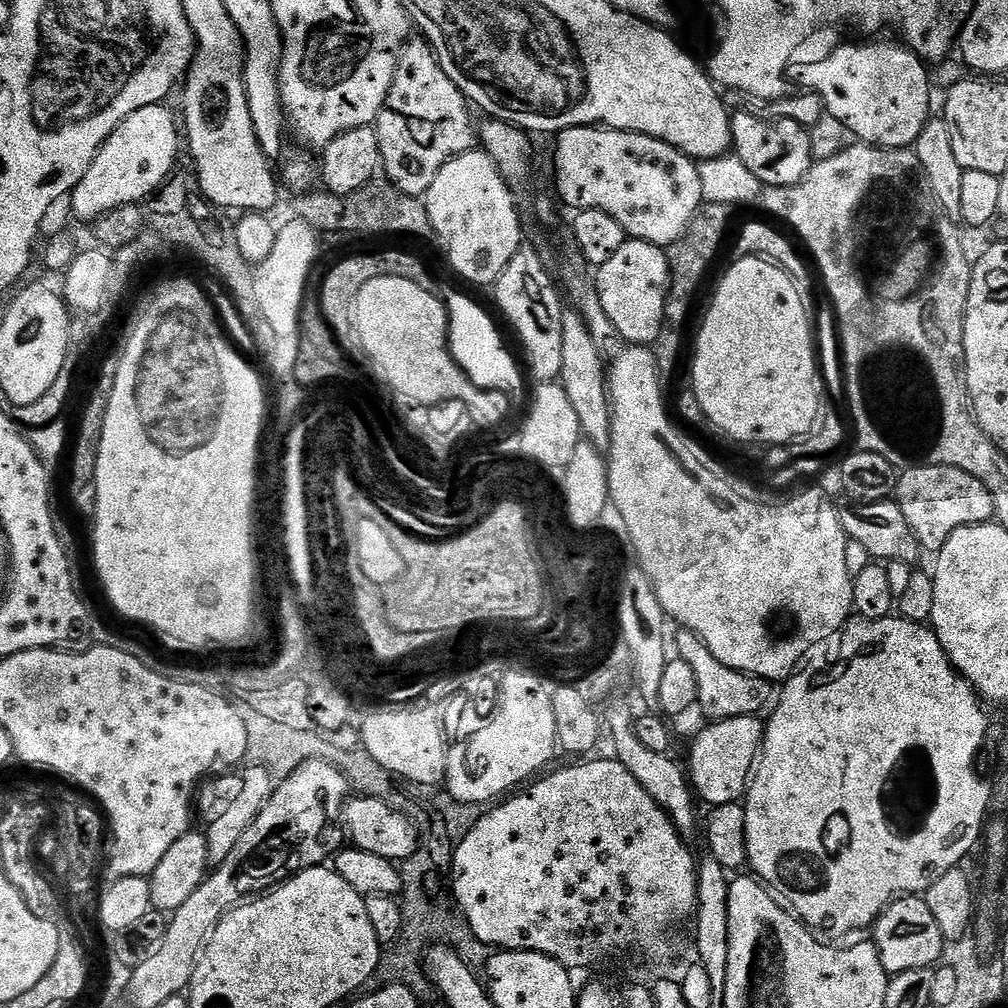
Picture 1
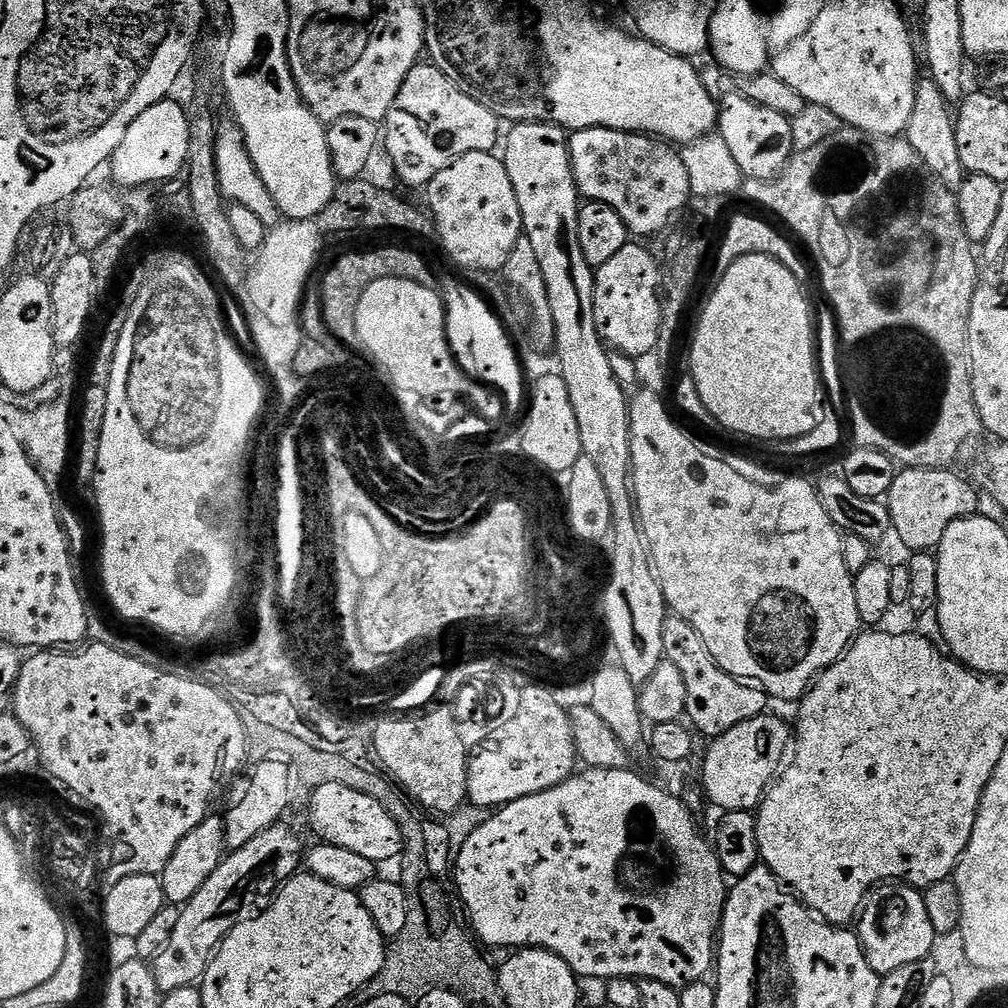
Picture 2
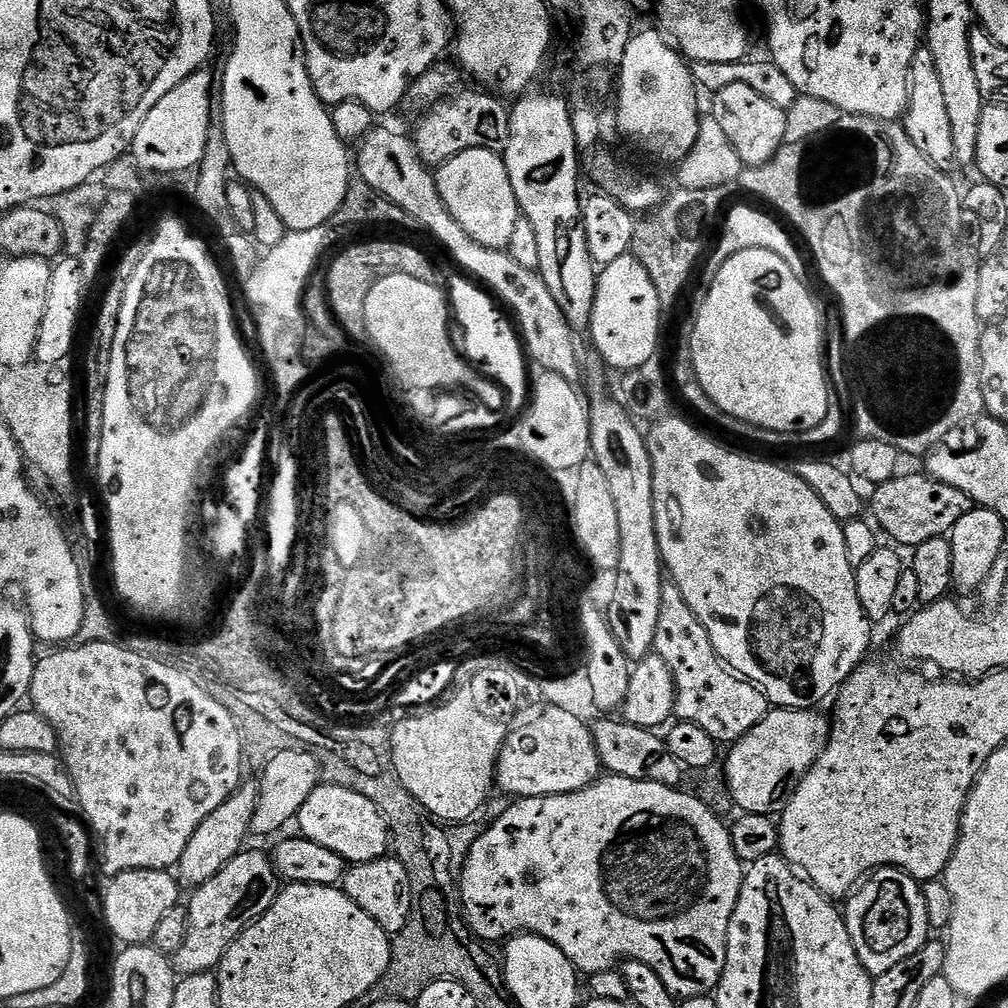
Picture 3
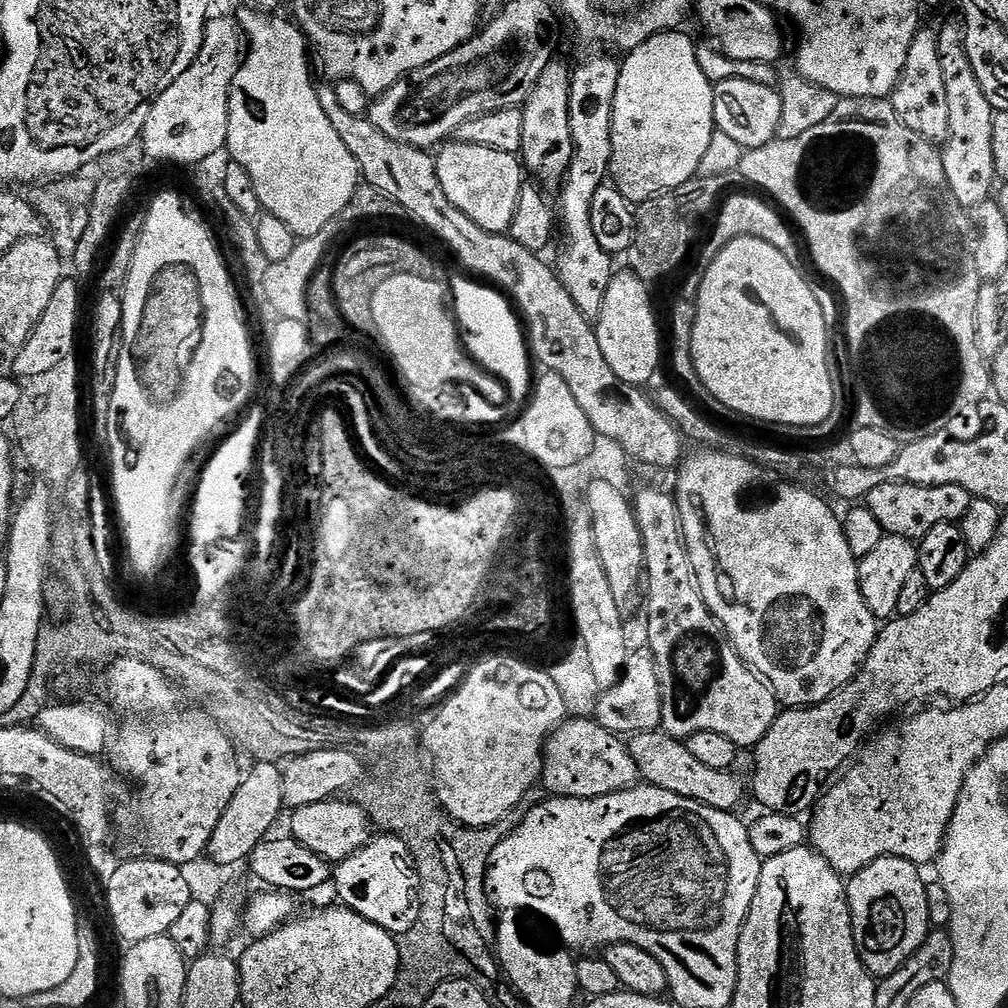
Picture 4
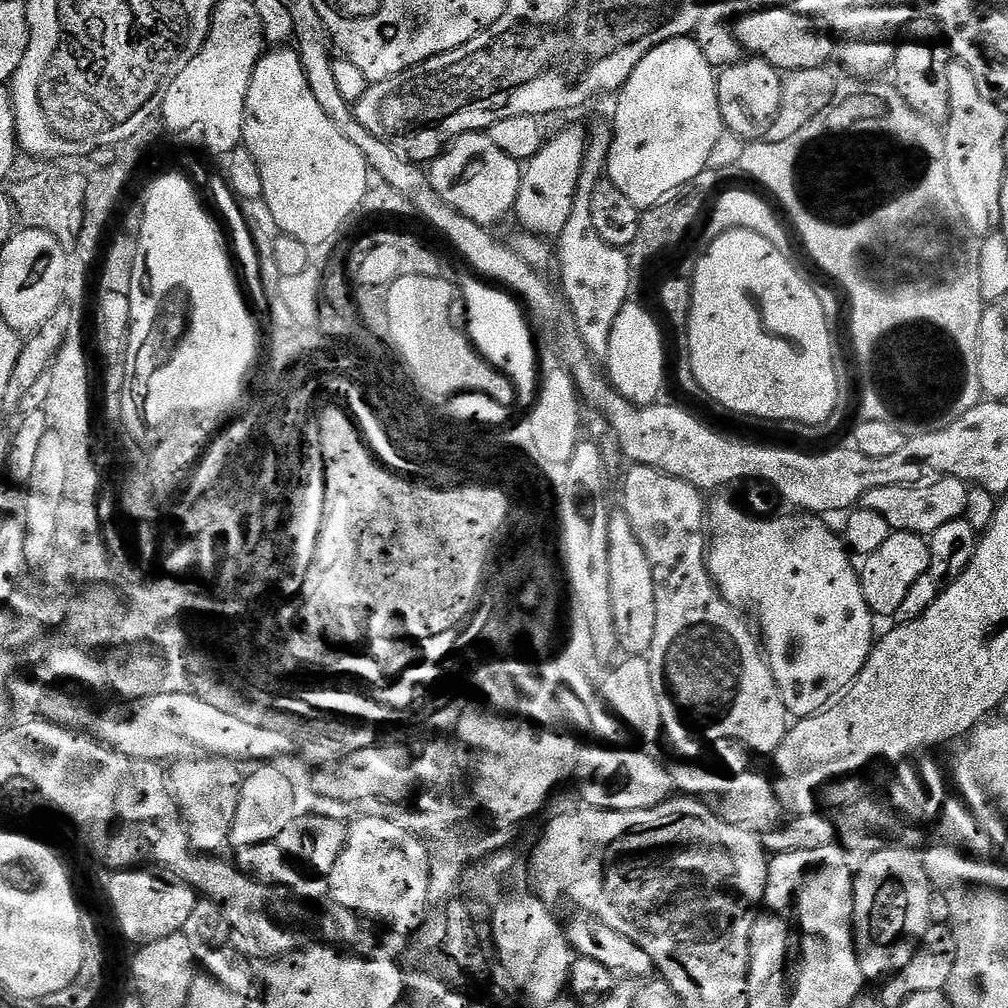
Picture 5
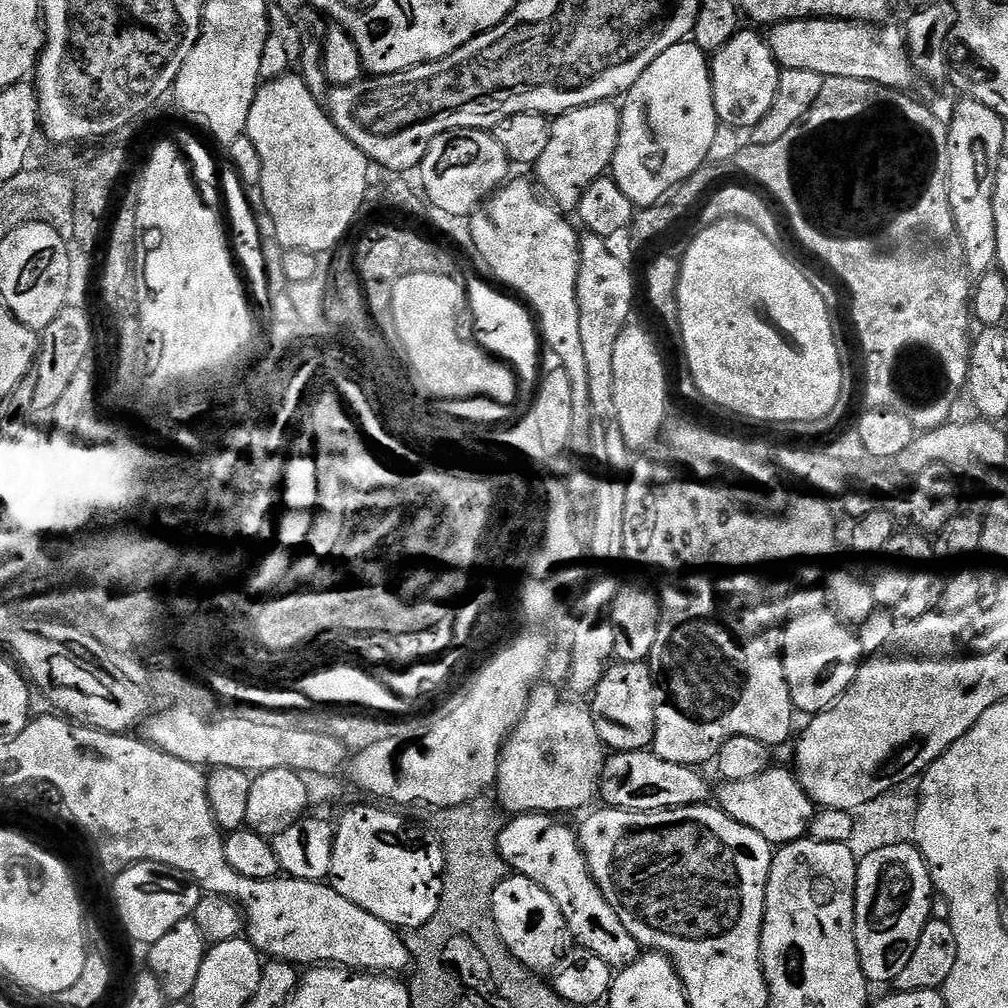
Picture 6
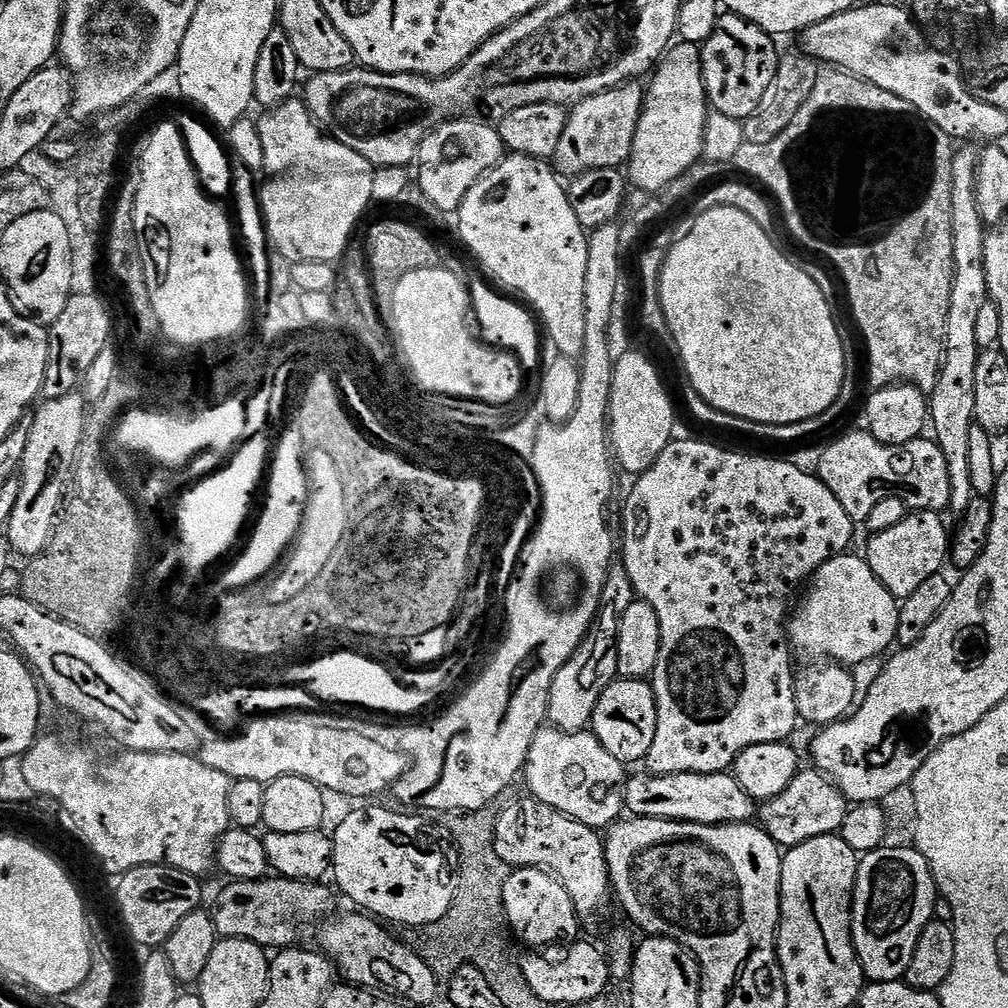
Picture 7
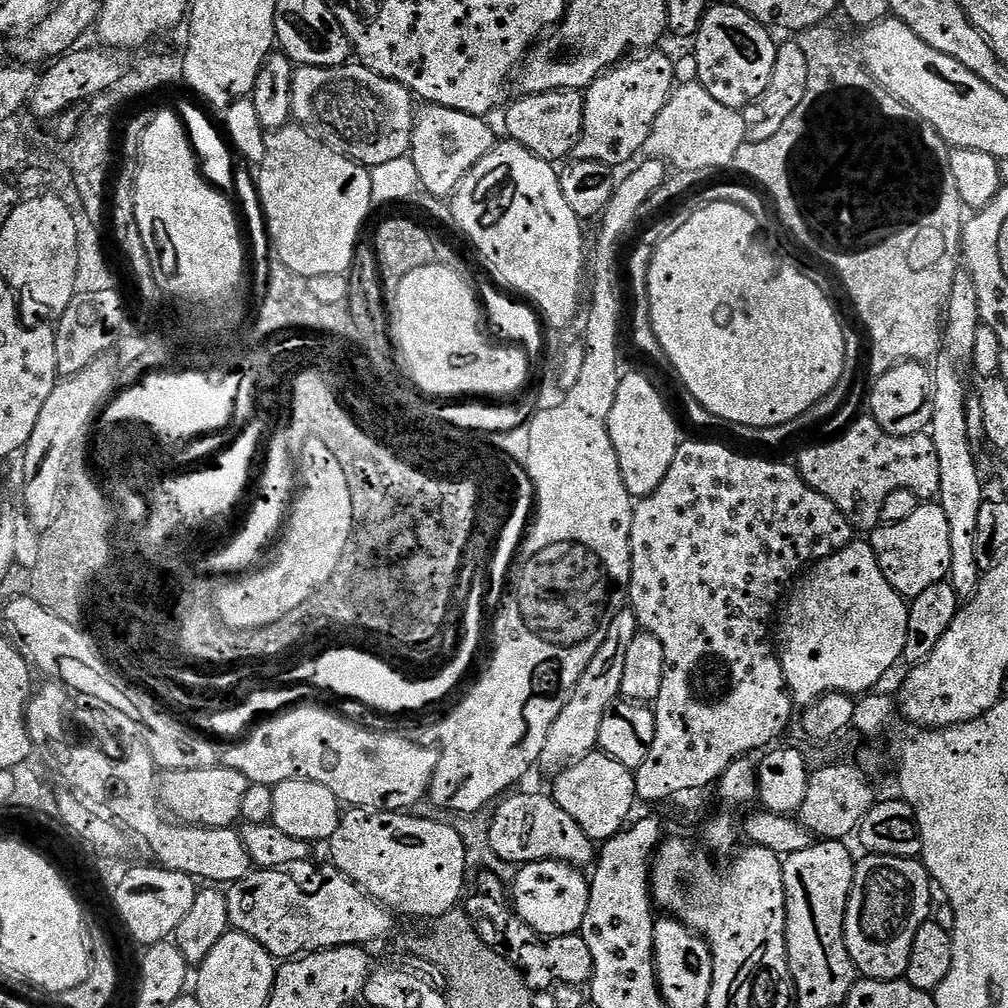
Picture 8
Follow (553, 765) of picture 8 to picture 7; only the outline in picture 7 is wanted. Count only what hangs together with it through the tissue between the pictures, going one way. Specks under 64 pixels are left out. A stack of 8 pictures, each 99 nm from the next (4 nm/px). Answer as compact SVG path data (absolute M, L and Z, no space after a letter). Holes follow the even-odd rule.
M598 632L580 645L579 652L558 670L554 678L548 699L547 723L558 732L585 731L591 725L594 706L598 706L602 690L606 690L606 686L617 679L618 650L614 646L613 633Z

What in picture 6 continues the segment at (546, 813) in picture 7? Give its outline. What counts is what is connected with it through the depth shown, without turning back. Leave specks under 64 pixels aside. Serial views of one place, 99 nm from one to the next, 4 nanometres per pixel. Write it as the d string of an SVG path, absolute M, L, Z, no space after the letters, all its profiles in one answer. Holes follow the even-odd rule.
M525 812L513 815L505 823L504 829L500 833L497 850L500 851L501 858L515 875L525 876L538 882L538 886L542 886L542 890L546 890L550 894L550 898L554 898L554 902L558 902L558 910L562 910L562 918L566 918L568 929L577 949L602 958L602 962L609 964L613 970L630 966L642 955L640 944L634 938L634 934L630 934L630 930L626 930L626 926L622 926L622 918L618 918L614 906L610 906L610 902L604 897L600 887L596 885L595 878L588 871L588 863L584 852L580 849L579 835L573 829L571 832L560 820L563 819L543 812Z

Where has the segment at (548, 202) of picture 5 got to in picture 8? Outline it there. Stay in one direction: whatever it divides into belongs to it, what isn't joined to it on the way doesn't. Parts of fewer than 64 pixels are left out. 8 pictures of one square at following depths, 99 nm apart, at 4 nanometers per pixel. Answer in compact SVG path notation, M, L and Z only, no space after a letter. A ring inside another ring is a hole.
M660 51L625 59L615 68L604 71L584 92L584 121L574 151L576 160L619 166L627 160L635 161L643 153L646 138L650 138L654 122L677 83L673 57Z

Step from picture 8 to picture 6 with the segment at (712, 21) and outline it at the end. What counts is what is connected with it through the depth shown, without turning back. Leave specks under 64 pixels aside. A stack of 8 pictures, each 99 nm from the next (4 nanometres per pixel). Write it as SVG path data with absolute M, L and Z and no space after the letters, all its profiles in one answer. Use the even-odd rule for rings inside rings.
M737 30L722 47L715 52L710 60L710 71L712 73L712 93L714 94L714 110L720 120L721 125L726 128L737 130L751 130L766 118L770 111L770 106L774 106L774 98L778 94L778 78L782 71L776 59L772 56L772 51L767 39L756 32L744 32Z

